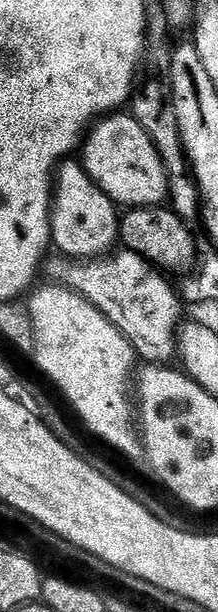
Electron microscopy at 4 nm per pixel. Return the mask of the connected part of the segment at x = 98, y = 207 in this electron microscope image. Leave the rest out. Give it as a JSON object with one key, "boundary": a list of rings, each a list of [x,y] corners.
{"boundary":[[[71,157],[64,159],[53,179],[51,242],[60,256],[86,261],[108,254],[119,243],[121,215],[117,204],[88,177],[82,162],[73,160]]]}

